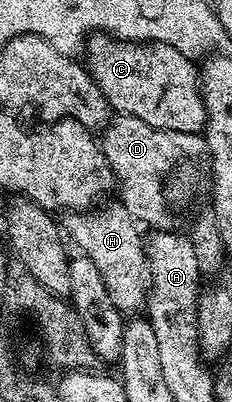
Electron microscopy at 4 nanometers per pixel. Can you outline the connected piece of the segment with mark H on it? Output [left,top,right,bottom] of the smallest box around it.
[63,205,149,315]

